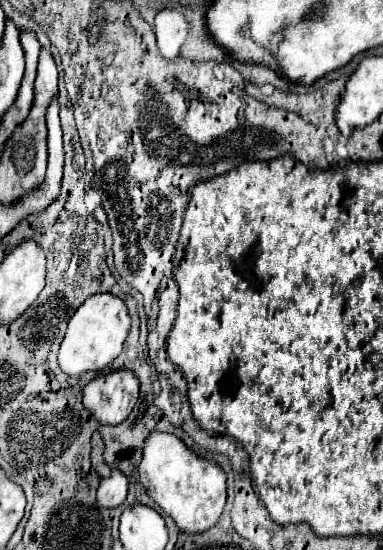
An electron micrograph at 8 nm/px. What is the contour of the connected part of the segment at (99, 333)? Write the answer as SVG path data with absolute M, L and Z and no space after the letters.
M98 293L94 297L88 297L68 321L68 329L58 351L60 369L66 375L82 375L86 371L104 369L120 355L128 331L130 331L130 315L126 305L118 297L110 293Z

